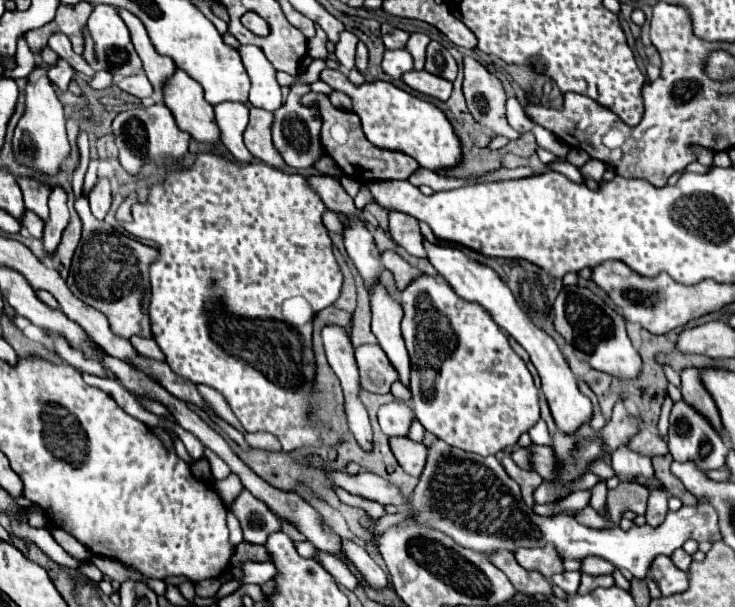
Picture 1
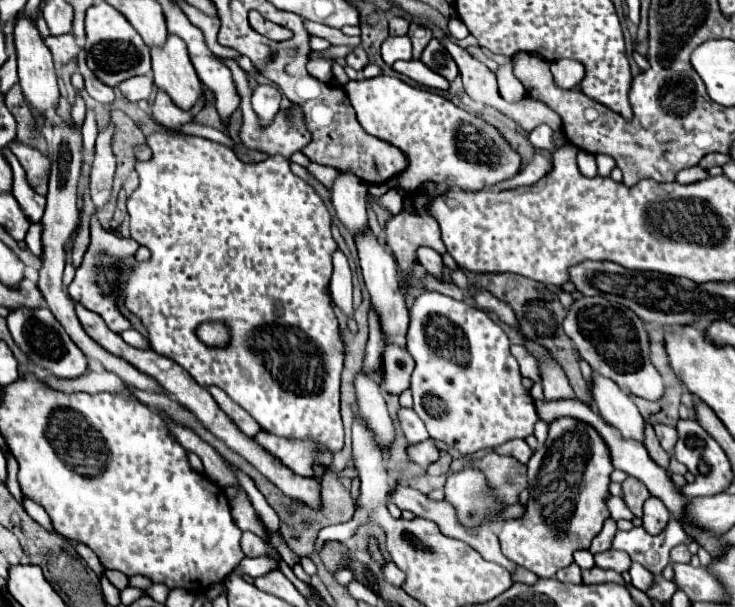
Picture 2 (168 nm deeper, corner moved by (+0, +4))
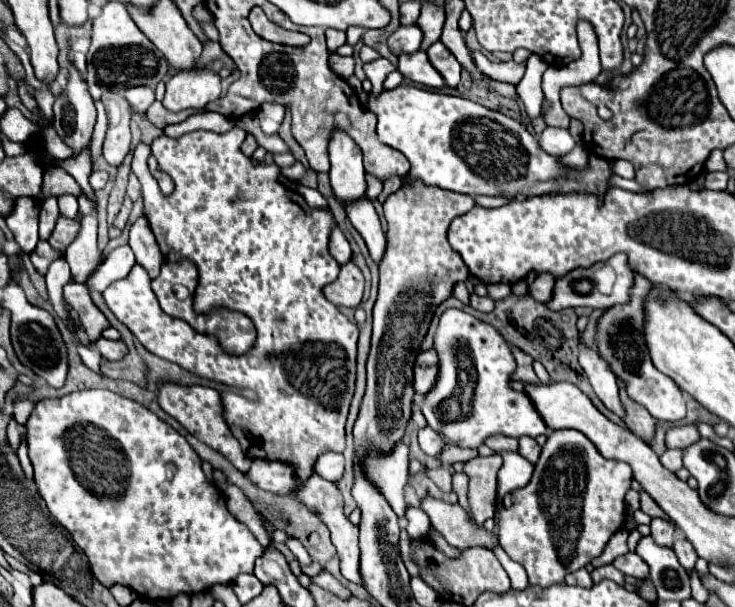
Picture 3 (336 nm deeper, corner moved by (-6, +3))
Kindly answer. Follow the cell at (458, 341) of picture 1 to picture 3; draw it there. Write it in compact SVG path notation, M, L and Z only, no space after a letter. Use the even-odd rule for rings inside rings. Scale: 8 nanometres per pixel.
M448 308L442 312L434 332L434 350L438 354L438 378L432 390L424 394L422 414L444 442L460 448L478 448L496 434L536 438L548 432L532 400L510 386L516 360L508 342L492 324L458 308Z

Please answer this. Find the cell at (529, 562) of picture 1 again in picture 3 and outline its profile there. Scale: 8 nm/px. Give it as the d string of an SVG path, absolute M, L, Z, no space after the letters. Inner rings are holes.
M552 430L532 480L512 492L514 504L510 508L500 508L500 546L526 568L530 584L546 588L564 582L568 572L576 572L600 556L610 536L624 526L624 496L630 480L628 464L604 458L578 430Z

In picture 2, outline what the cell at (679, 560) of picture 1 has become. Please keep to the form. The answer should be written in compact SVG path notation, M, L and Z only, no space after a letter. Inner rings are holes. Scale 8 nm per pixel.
M686 543L676 545L676 547L672 549L672 553L670 553L670 561L672 561L672 563L690 563L690 557L692 557L692 555L690 555Z

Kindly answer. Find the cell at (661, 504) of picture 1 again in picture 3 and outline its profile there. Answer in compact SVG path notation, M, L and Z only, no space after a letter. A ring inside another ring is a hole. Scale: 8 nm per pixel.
M654 518L654 520L650 522L650 528L652 528L652 538L654 538L656 544L660 544L660 546L672 546L676 526L674 526L670 520Z

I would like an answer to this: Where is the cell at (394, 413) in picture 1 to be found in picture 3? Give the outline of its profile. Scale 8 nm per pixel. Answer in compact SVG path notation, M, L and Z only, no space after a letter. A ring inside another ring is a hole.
M424 426L418 430L418 442L420 442L420 448L428 454L428 456L438 456L444 442L442 438L430 428L430 426Z

